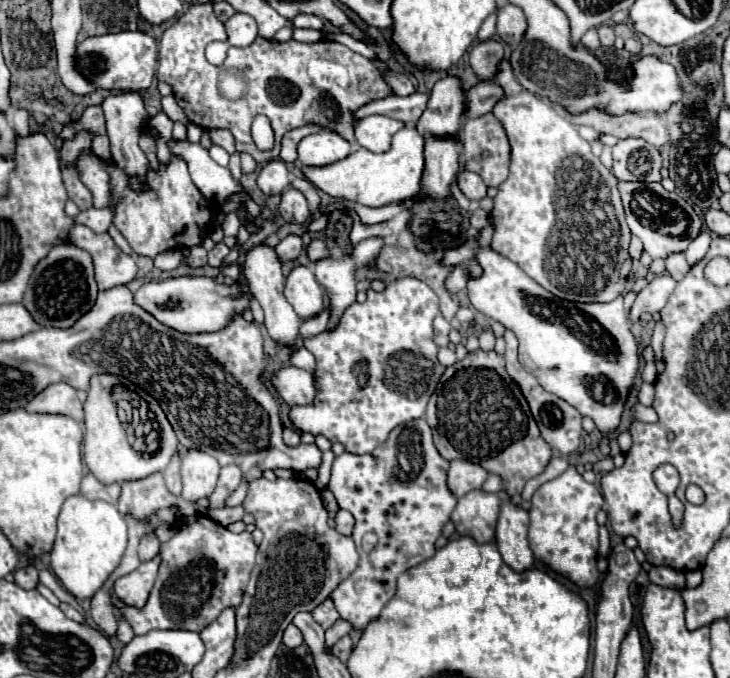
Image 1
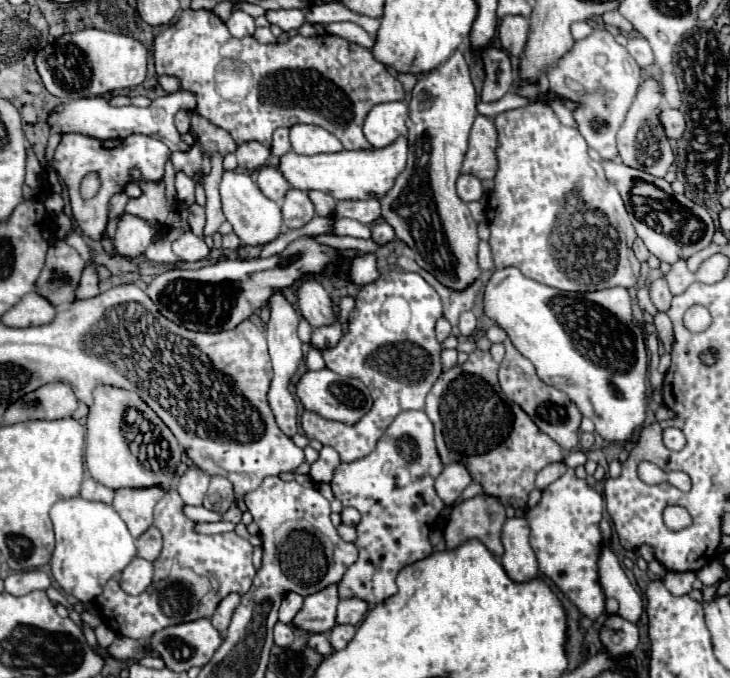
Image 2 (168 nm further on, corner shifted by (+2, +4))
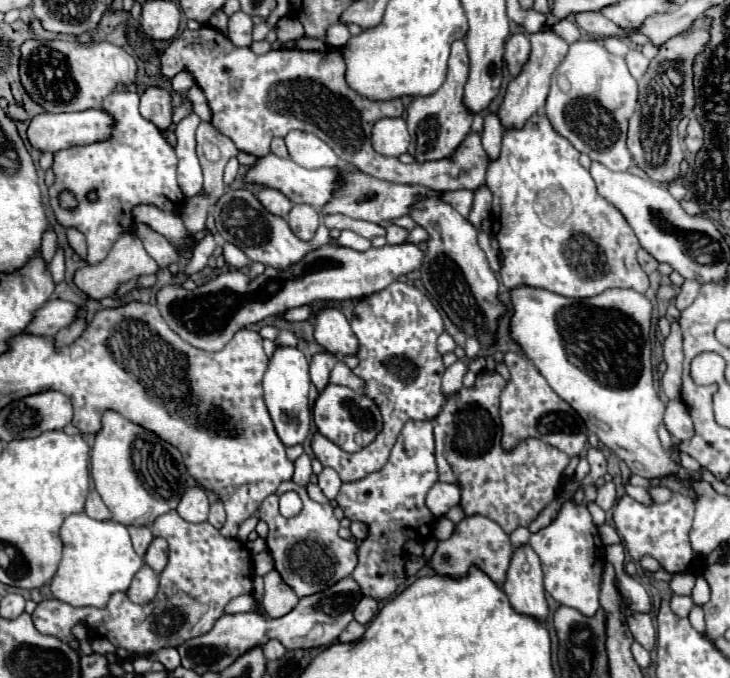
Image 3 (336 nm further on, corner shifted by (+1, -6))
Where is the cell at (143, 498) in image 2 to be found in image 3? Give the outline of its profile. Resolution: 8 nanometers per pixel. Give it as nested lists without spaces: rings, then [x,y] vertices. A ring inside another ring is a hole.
[[[129,526],[129,534],[131,534],[131,540],[133,540],[133,548],[135,548],[135,552],[143,558],[145,552],[147,552],[147,546],[149,546],[151,540],[153,540],[151,530],[145,528],[145,526],[141,526],[141,528],[133,528],[133,526]]]

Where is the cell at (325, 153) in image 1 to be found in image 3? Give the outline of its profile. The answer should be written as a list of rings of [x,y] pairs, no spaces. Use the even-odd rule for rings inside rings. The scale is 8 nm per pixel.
[[[291,130],[285,136],[289,158],[303,168],[335,168],[339,166],[337,154],[315,134]]]

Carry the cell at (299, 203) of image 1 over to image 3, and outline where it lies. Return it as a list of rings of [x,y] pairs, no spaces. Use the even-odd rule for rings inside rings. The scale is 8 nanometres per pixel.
[[[295,204],[287,214],[287,222],[295,232],[295,236],[299,236],[301,240],[311,240],[317,226],[321,224],[321,218],[317,210],[311,208],[309,204]]]

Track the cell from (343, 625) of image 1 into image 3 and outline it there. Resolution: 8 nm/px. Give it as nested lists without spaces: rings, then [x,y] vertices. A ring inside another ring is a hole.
[[[365,596],[355,608],[355,620],[359,620],[361,624],[369,624],[377,612],[379,612],[379,602],[375,598]]]

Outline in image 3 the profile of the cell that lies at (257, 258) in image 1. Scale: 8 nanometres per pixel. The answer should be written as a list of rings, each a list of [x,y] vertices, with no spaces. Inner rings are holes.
[[[277,348],[269,360],[269,368],[263,378],[265,404],[275,424],[275,430],[285,446],[303,444],[311,426],[311,408],[309,408],[309,362],[297,348]]]

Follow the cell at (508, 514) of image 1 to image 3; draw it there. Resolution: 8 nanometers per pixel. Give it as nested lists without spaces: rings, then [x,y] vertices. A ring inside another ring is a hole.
[[[529,544],[515,548],[507,572],[507,580],[503,584],[503,592],[507,594],[511,608],[517,614],[545,622],[549,614],[549,606],[545,600],[543,570],[539,556],[533,552]]]

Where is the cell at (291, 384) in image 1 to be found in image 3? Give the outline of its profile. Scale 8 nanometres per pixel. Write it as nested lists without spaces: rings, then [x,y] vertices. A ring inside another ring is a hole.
[[[329,384],[323,390],[323,394],[317,398],[315,408],[313,408],[313,420],[317,424],[317,430],[325,438],[335,442],[339,448],[343,448],[345,452],[357,452],[369,446],[377,438],[377,434],[383,430],[381,412],[371,398],[359,396],[351,388],[335,386],[335,384]]]

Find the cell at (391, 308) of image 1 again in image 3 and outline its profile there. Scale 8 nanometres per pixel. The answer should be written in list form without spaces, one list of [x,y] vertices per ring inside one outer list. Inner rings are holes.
[[[397,280],[391,286],[387,286],[385,290],[359,300],[353,310],[353,332],[359,338],[359,354],[357,354],[359,366],[353,372],[365,380],[367,394],[377,400],[381,416],[383,416],[383,432],[377,436],[375,442],[371,442],[367,448],[363,448],[355,454],[343,452],[339,446],[335,446],[331,440],[321,436],[319,432],[313,436],[311,446],[313,446],[315,456],[319,458],[319,462],[323,466],[333,468],[343,482],[361,480],[367,474],[381,470],[389,460],[389,452],[391,452],[403,424],[407,420],[435,420],[441,406],[445,404],[445,398],[441,392],[441,376],[445,372],[445,366],[443,366],[441,354],[437,352],[437,338],[443,332],[443,320],[441,320],[441,314],[437,312],[437,308],[431,304],[431,300],[423,292],[419,292],[415,286],[409,286],[407,282]]]

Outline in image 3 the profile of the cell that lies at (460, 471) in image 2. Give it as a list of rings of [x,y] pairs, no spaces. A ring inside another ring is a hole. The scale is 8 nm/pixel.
[[[435,482],[431,486],[431,490],[427,492],[425,504],[427,504],[427,508],[431,510],[431,514],[435,518],[441,518],[443,514],[447,514],[449,508],[459,504],[459,498],[461,498],[461,494],[459,494],[459,488],[455,484]]]

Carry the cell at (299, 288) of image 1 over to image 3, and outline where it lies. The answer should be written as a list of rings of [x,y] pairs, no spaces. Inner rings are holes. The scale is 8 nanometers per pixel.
[[[323,308],[315,314],[315,340],[331,354],[357,354],[359,340],[351,324],[337,308]]]

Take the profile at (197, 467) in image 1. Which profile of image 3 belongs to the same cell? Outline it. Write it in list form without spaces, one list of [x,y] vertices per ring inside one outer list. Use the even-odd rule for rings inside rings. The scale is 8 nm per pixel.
[[[201,486],[195,488],[187,488],[187,492],[183,494],[183,500],[177,506],[177,514],[187,520],[187,522],[205,522],[207,514],[209,514],[209,500],[207,494]]]

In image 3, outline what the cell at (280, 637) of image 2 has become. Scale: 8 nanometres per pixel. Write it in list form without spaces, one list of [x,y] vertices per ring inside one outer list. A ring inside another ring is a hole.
[[[269,640],[267,644],[263,644],[263,654],[265,654],[265,660],[277,660],[285,654],[287,650],[283,648],[283,644],[279,644],[279,640]]]

